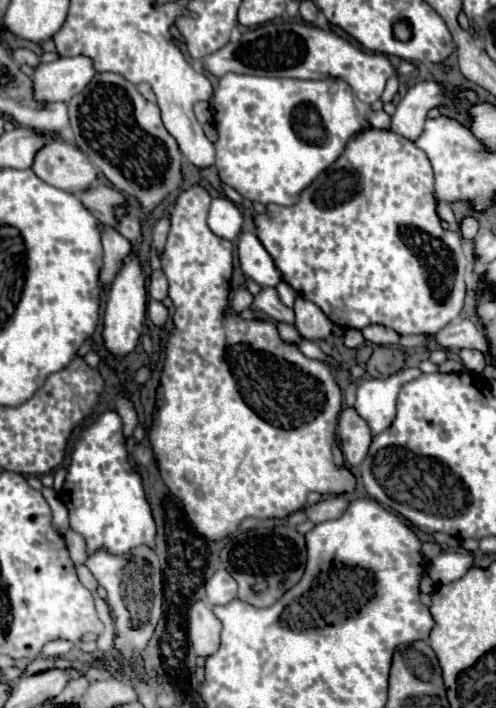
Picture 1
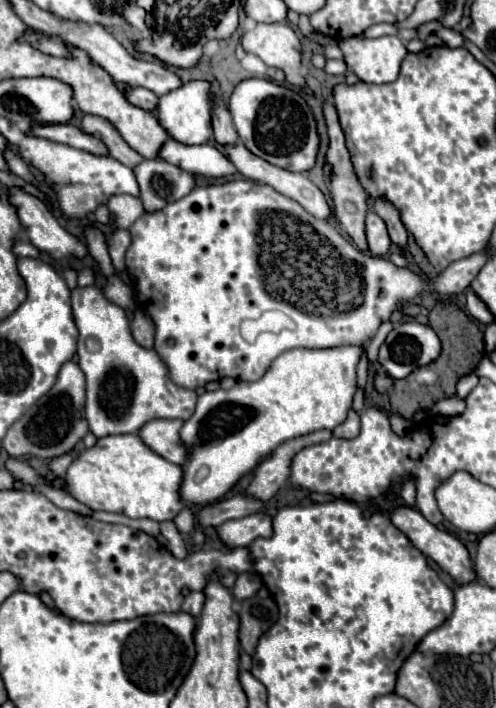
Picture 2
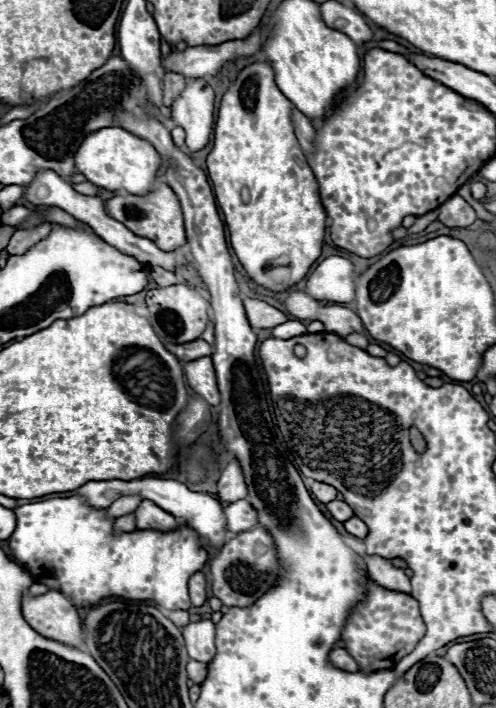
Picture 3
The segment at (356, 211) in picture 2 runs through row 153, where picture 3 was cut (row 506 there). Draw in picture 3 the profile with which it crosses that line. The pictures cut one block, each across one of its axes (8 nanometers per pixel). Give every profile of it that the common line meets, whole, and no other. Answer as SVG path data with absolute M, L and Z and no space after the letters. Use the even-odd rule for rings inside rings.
M332 500L332 502L328 502L328 510L330 510L330 514L338 520L338 522L346 522L346 520L350 520L354 514L352 514L352 508L346 504L346 502L342 502L342 500Z

